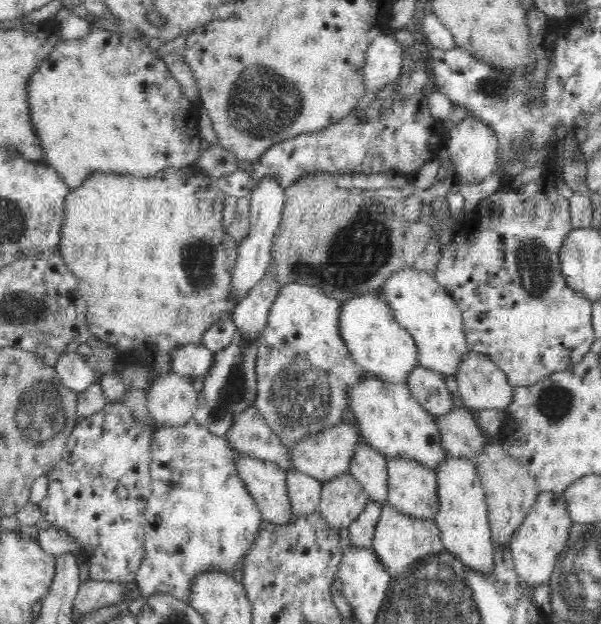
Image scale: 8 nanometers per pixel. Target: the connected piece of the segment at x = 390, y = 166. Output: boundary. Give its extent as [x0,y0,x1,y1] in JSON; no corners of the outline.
[216,60,437,200]

